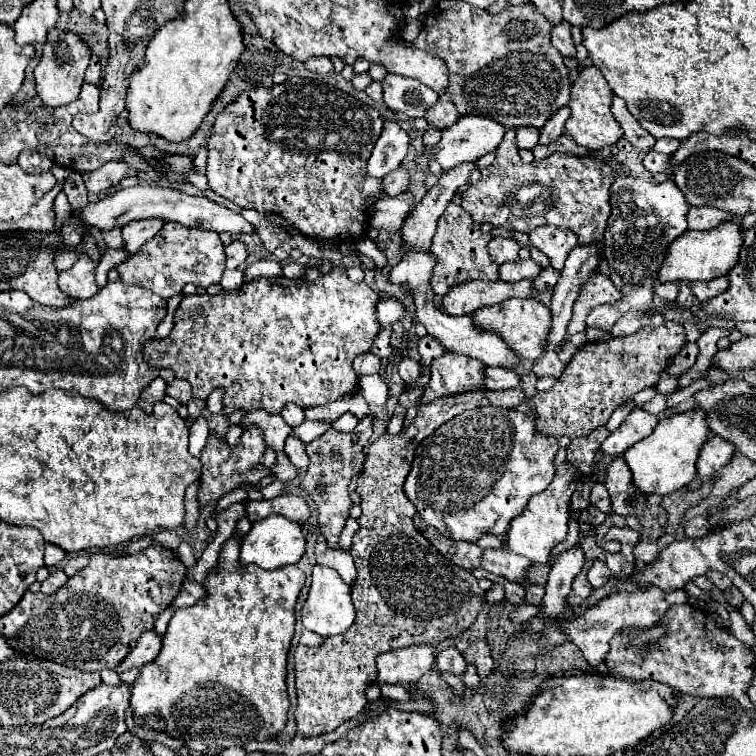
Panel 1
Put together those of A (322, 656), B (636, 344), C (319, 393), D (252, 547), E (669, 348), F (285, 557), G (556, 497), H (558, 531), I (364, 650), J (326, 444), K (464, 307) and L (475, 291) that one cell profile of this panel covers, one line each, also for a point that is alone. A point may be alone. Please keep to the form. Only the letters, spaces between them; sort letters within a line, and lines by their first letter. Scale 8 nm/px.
A I
B E
C
D F
G H
J
K L

